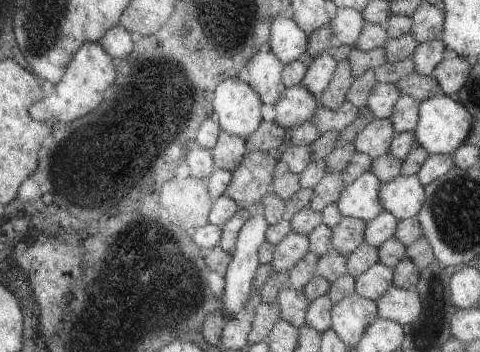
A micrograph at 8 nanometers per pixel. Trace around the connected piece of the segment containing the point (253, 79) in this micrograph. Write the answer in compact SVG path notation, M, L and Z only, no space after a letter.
M258 51L245 63L248 71L248 85L260 98L260 103L274 105L280 93L285 88L280 82L280 72L284 67L283 63L268 51Z

